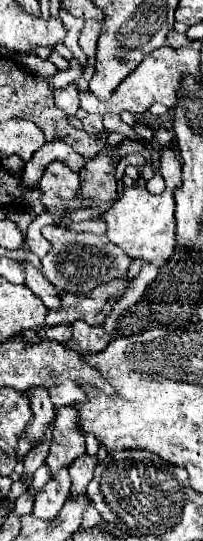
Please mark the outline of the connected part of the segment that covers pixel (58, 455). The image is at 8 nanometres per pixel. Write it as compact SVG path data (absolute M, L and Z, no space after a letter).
M74 406L58 408L54 440L52 440L50 454L46 458L46 464L50 466L50 474L54 476L58 468L70 466L84 452L86 452L86 444L84 444L84 434L80 428L78 410L74 410Z

